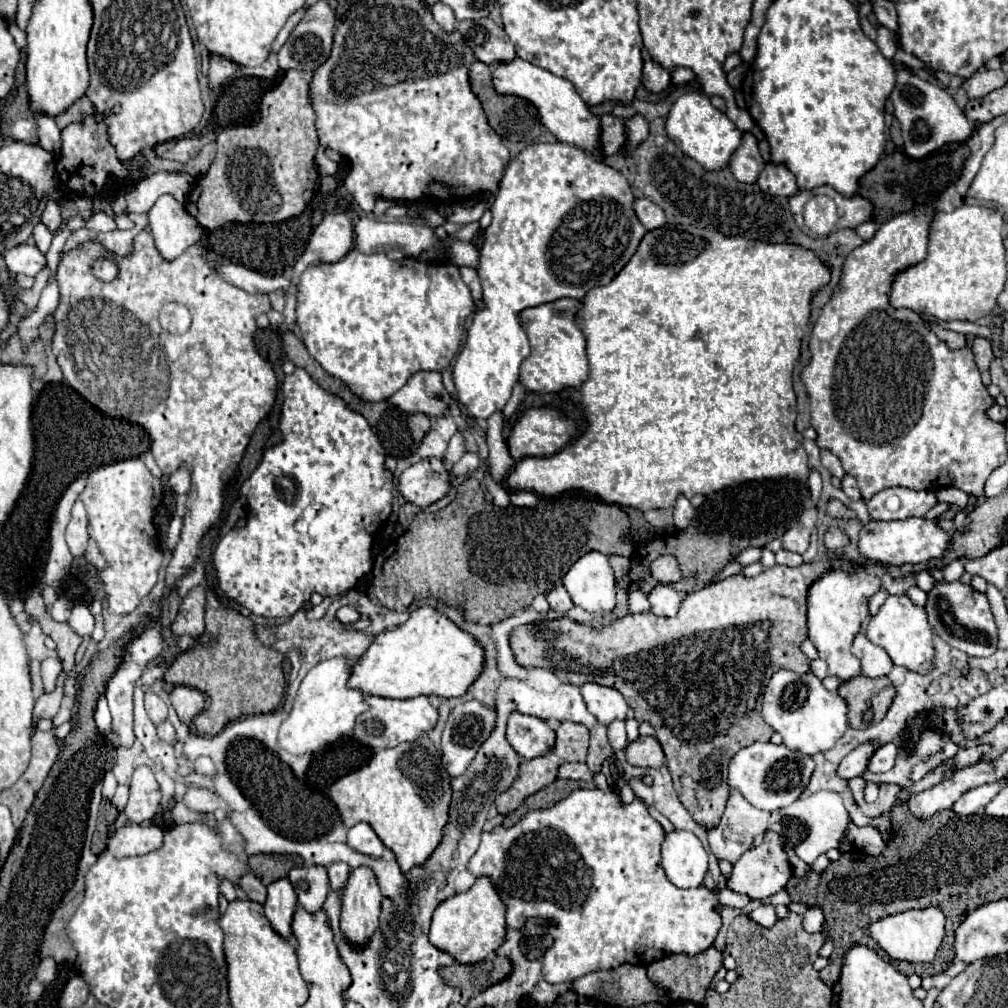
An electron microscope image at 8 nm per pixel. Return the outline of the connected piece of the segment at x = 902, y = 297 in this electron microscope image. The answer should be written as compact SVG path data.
M962 204L952 212L934 212L928 234L928 254L922 262L894 276L890 304L910 308L938 320L974 322L996 308L996 298L1006 282L1006 250L1002 214L978 204Z

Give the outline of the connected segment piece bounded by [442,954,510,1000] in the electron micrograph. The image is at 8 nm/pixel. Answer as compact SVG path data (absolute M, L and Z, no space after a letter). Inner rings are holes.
M494 956L484 958L476 964L450 964L442 968L442 980L452 988L458 988L462 998L472 998L500 982L510 972L510 962L506 958Z

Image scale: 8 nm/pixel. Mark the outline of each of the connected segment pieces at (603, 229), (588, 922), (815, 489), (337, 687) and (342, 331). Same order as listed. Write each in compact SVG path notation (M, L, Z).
M530 144L508 164L490 208L494 220L486 228L484 246L480 250L478 276L484 288L486 308L474 314L466 346L452 368L456 396L472 418L488 418L504 408L518 380L520 364L530 354L528 336L520 326L518 312L558 298L582 298L592 286L608 284L636 252L646 228L636 218L632 202L630 184L618 170L570 144Z
M598 771L594 774L594 784L596 788L594 790L574 790L570 796L566 796L564 800L556 802L554 806L546 808L546 810L532 810L528 812L518 824L510 826L510 828L502 828L502 826L496 826L494 830L490 832L484 832L482 834L482 842L480 842L480 848L476 850L476 854L470 858L468 862L468 870L474 874L474 876L488 876L498 892L498 896L502 898L502 902L506 904L506 916L508 916L508 928L516 928L521 930L526 921L529 918L542 918L542 920L548 920L548 932L550 936L554 938L554 944L552 948L548 950L548 956L542 960L542 974L548 982L556 984L556 982L572 982L588 972L596 972L596 970L612 970L612 968L618 968L622 964L634 964L634 966L648 966L660 958L664 958L666 954L688 954L688 956L696 956L704 950L708 950L718 932L720 932L720 926L722 926L722 918L720 918L720 912L716 910L718 905L727 905L735 908L743 908L746 906L750 898L746 895L737 894L730 889L725 888L720 891L710 890L706 886L698 886L698 888L676 888L664 874L664 868L660 864L662 856L660 856L660 846L662 846L662 840L666 836L664 828L660 826L660 822L656 822L644 802L640 800L634 800L632 804L624 804L622 798L618 796L618 792L614 792L608 784L606 784L606 776Z
M812 468L812 472L810 472L808 486L810 486L810 492L812 492L810 502L812 502L812 506L816 506L818 504L818 498L820 498L820 492L822 492L822 478L820 478L820 474L818 474L816 468Z
M330 658L320 662L306 674L306 678L300 682L292 710L278 730L278 742L284 750L296 756L306 752L320 752L328 744L352 734L356 716L368 710L364 694L346 686L354 662L356 660L352 658Z
M352 248L342 260L338 262L332 262L332 264L312 264L304 270L304 274L300 276L300 282L298 282L298 306L296 306L296 324L300 326L302 330L302 338L304 338L304 344L310 352L312 358L316 358L320 362L320 366L340 378L358 398L362 400L368 400L368 402L378 402L378 400L386 400L390 398L394 392L398 392L406 380L418 372L418 370L436 370L436 372L442 372L444 368L448 368L454 360L454 356L458 354L458 348L460 348L460 342L462 342L462 332L464 332L464 324L466 324L466 318L476 310L474 306L474 300L470 296L470 290L468 286L464 284L462 276L460 276L460 268L450 264L450 262L440 262L440 264L430 264L430 262L420 262L416 258L410 258L410 260L402 260L402 262L394 262L394 260L388 260L386 254L362 254L358 252L356 248Z

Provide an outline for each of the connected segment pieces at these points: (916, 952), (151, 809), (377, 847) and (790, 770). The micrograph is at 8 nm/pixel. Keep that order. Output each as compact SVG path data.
M926 906L920 910L906 910L894 916L884 916L876 922L870 922L866 926L870 938L894 960L906 960L906 962L930 962L936 956L936 950L945 936L945 916L935 906Z
M148 766L136 768L130 784L130 800L126 804L126 810L118 816L116 826L122 826L126 820L132 820L136 824L152 820L158 812L160 800L162 792L152 770Z
M358 822L352 828L348 828L348 846L352 846L354 850L362 854L370 854L376 858L380 858L384 850L382 840L374 832L374 828L370 828L370 824L366 822Z
M754 742L738 750L728 764L728 784L730 790L738 790L752 806L760 810L778 810L790 806L800 798L802 790L808 786L814 772L814 762L810 756L788 750L784 744Z

